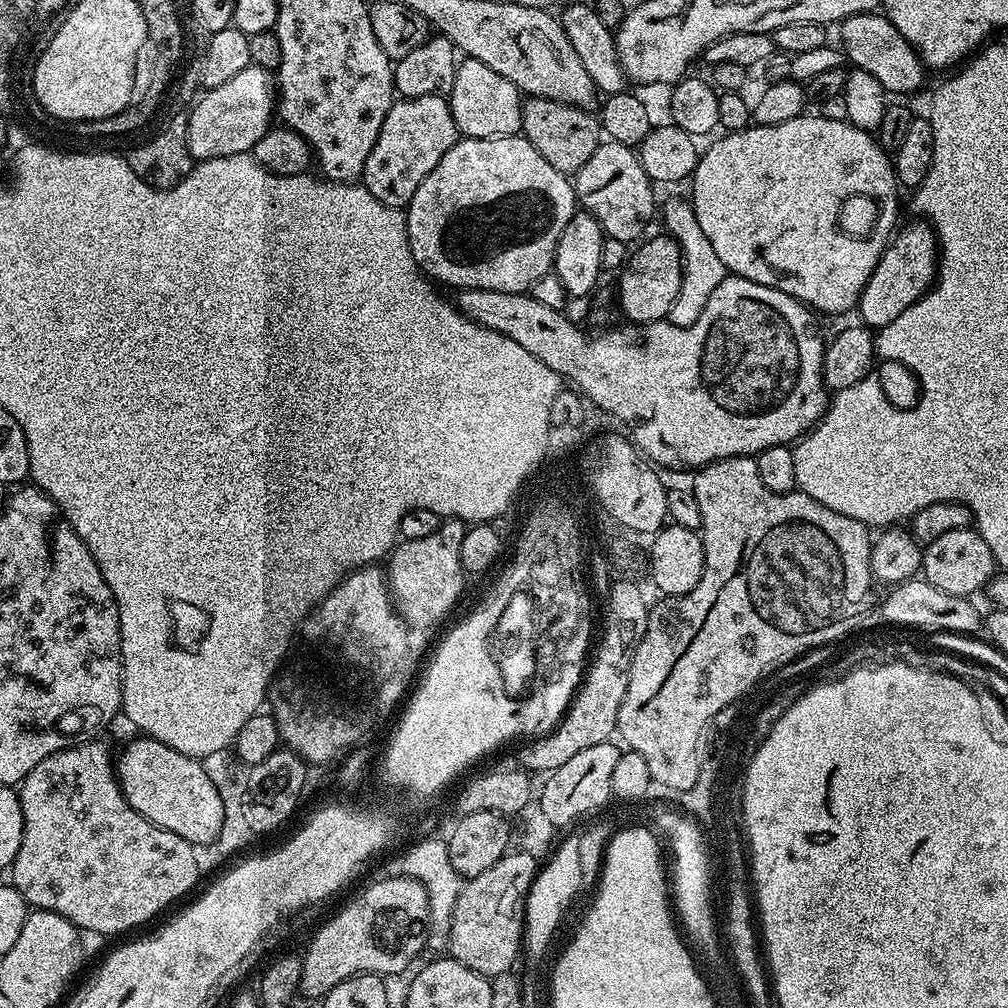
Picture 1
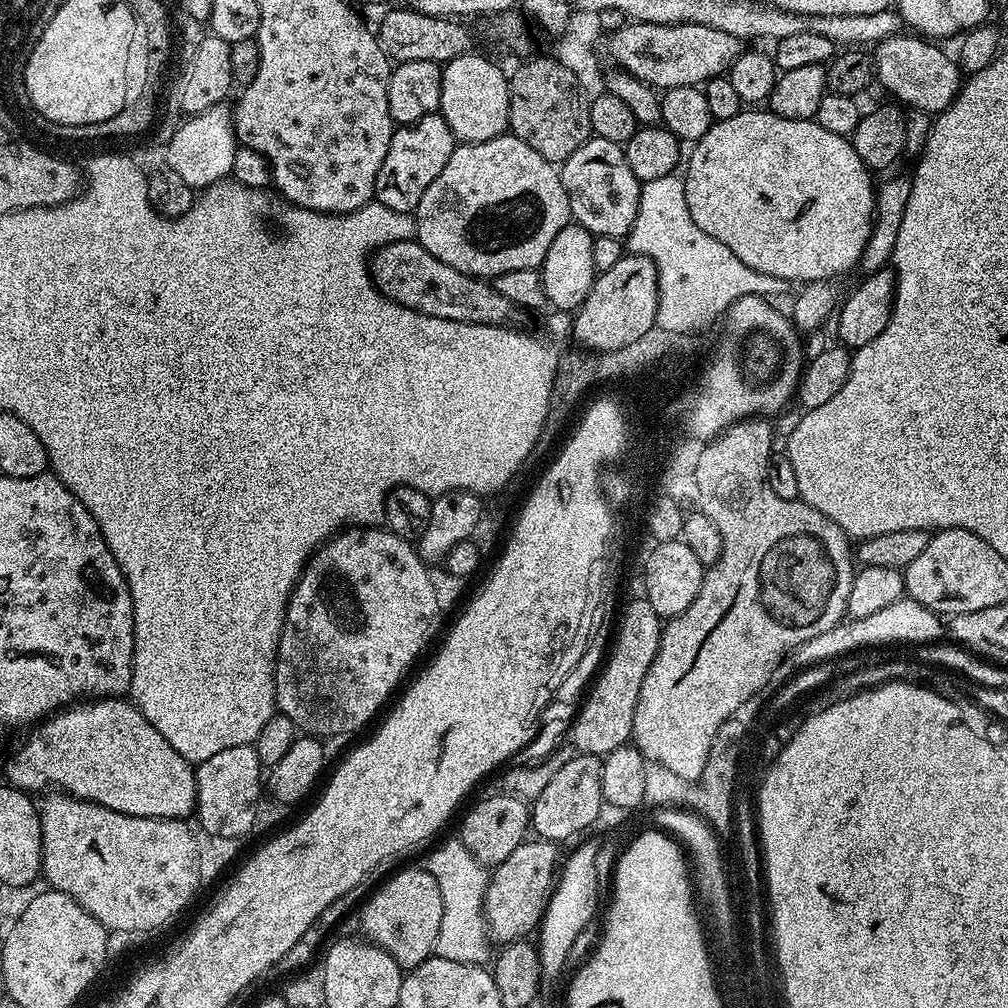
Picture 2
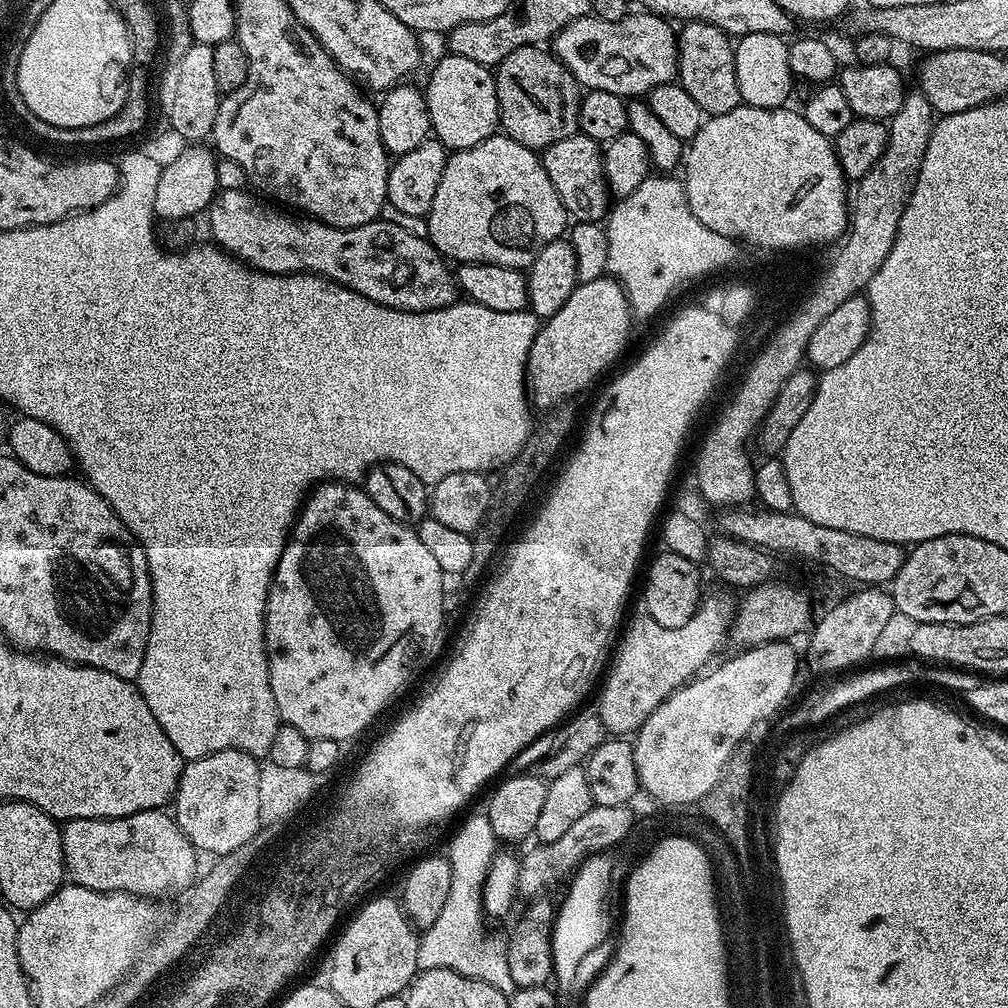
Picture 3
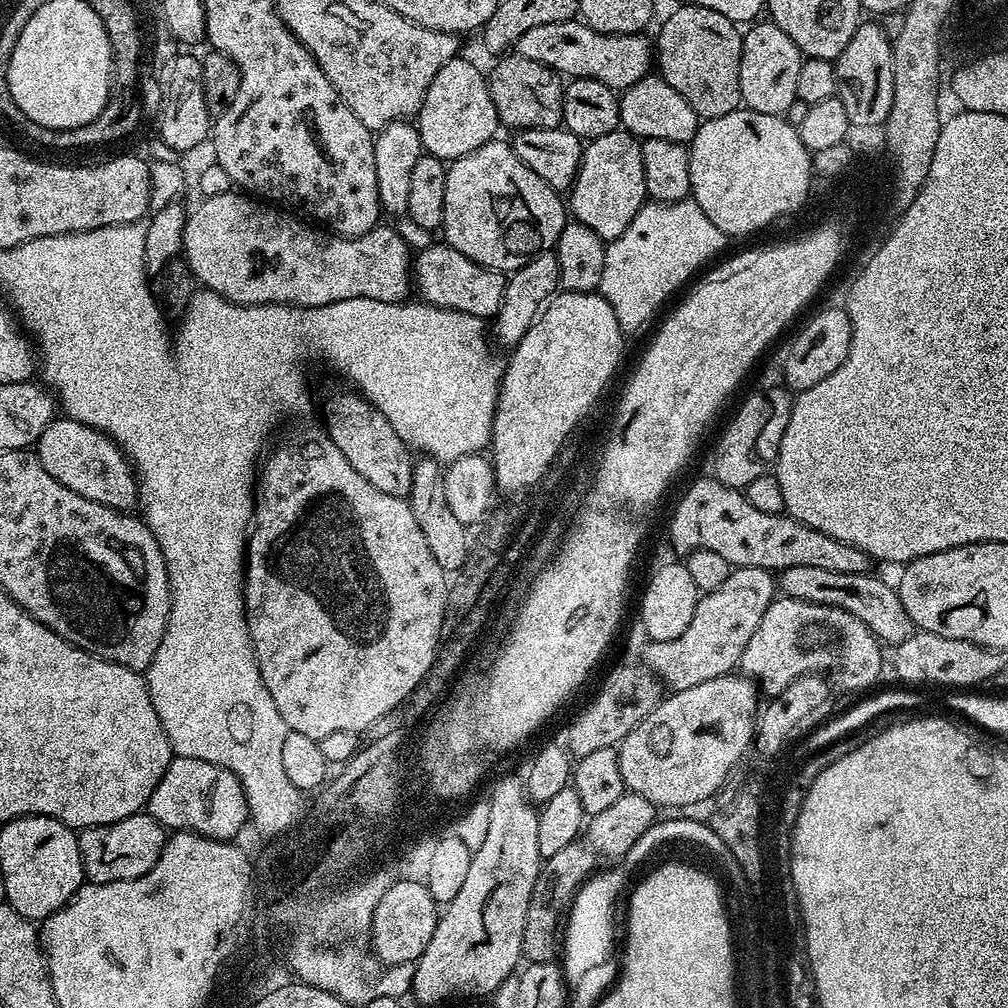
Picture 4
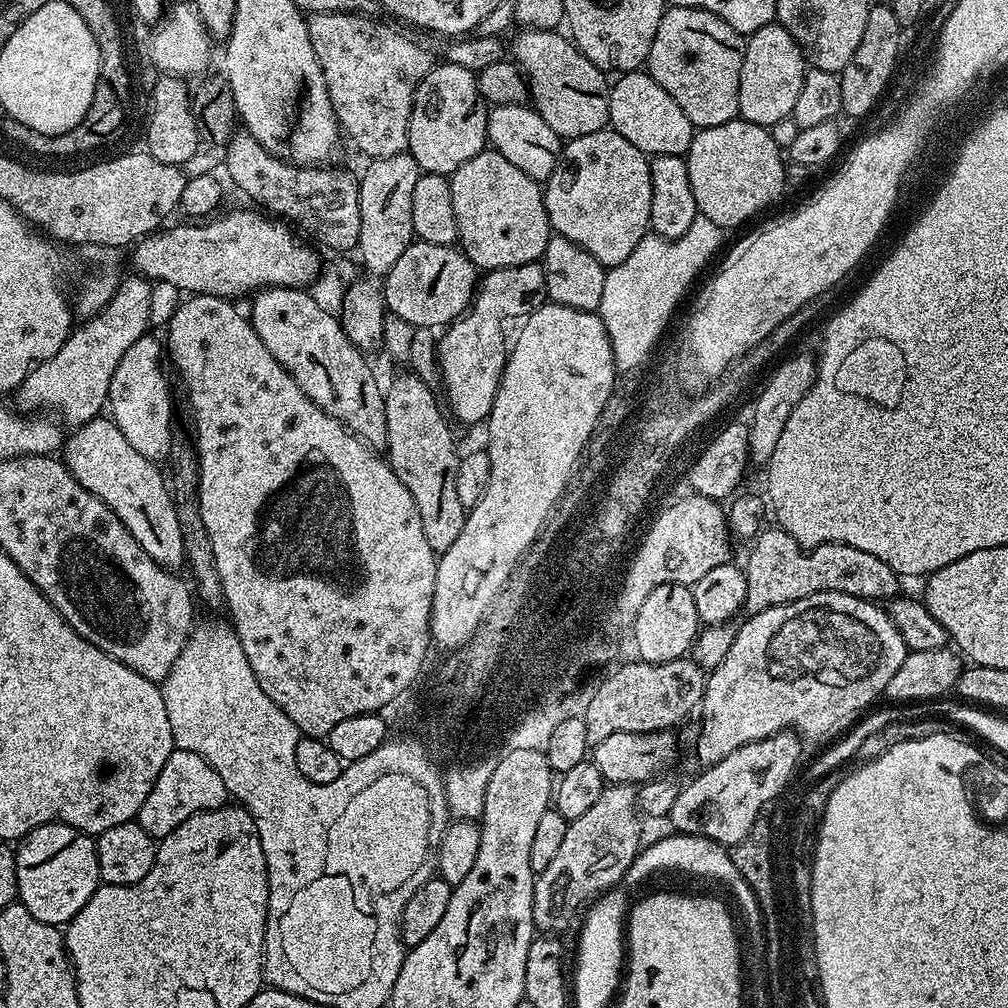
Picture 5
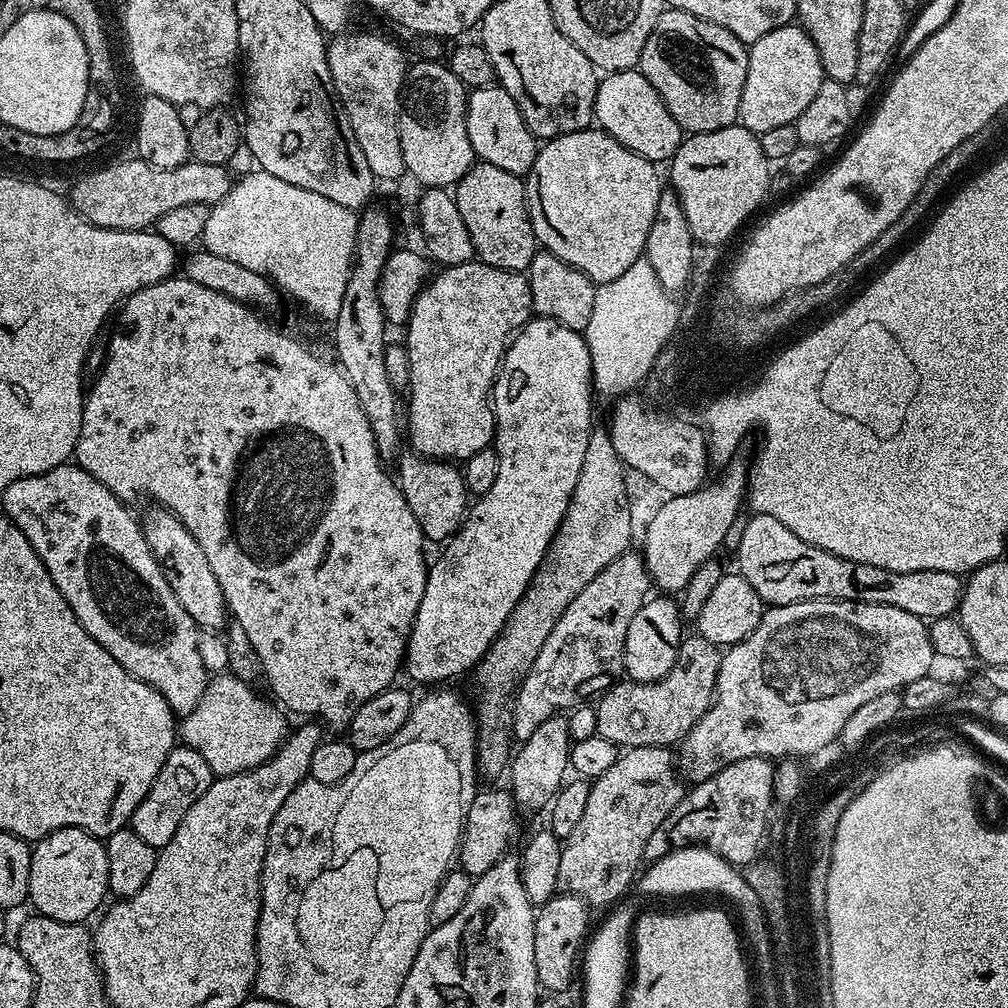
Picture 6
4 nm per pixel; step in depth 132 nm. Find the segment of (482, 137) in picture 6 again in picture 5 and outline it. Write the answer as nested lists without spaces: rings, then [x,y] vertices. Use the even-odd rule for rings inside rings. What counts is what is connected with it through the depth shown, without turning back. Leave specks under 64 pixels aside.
[[[498,104],[488,114],[488,144],[491,151],[502,154],[522,174],[530,174],[537,182],[547,181],[548,175],[556,168],[562,151],[562,137],[554,134],[536,109],[523,104]]]

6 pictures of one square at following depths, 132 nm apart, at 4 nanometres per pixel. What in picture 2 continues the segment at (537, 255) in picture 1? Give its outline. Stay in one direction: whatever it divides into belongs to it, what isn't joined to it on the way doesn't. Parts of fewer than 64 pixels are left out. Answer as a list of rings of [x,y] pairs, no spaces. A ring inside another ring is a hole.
[[[505,134],[477,144],[457,143],[450,162],[442,166],[442,174],[426,186],[426,194],[422,194],[422,202],[418,202],[414,215],[415,239],[438,262],[446,262],[446,266],[454,266],[454,270],[467,276],[495,278],[510,270],[539,269],[546,250],[550,250],[550,242],[554,242],[562,226],[569,224],[572,211],[559,167],[542,158],[538,150],[530,150],[518,137]]]

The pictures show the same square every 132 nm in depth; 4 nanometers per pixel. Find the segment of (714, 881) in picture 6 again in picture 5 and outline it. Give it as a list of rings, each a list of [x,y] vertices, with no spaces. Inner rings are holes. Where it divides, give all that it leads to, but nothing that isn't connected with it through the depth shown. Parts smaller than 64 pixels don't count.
[[[672,832],[670,836],[658,839],[652,846],[652,861],[648,849],[641,849],[639,855],[636,856],[631,864],[630,870],[627,871],[625,881],[627,883],[636,883],[642,878],[652,875],[654,872],[662,870],[680,870],[682,872],[690,872],[696,878],[704,878],[700,876],[708,876],[710,878],[717,877],[720,881],[730,886],[731,892],[736,896],[741,910],[744,912],[744,918],[747,921],[746,926],[748,932],[752,936],[760,936],[764,928],[764,916],[760,912],[758,905],[758,897],[750,889],[744,876],[737,870],[736,865],[732,862],[729,849],[723,845],[700,835],[686,835],[684,833]]]

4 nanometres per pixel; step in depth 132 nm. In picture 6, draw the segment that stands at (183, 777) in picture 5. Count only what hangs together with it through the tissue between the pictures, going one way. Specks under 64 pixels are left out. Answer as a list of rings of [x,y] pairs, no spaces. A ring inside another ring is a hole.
[[[177,746],[173,748],[166,762],[162,762],[162,770],[158,770],[158,778],[154,778],[154,786],[142,798],[138,810],[134,810],[130,821],[130,827],[142,842],[146,842],[157,850],[166,846],[170,838],[174,838],[174,830],[186,818],[186,810],[206,794],[206,790],[211,786],[214,774],[210,766],[206,766],[206,758],[198,754],[198,750],[187,746]]]

